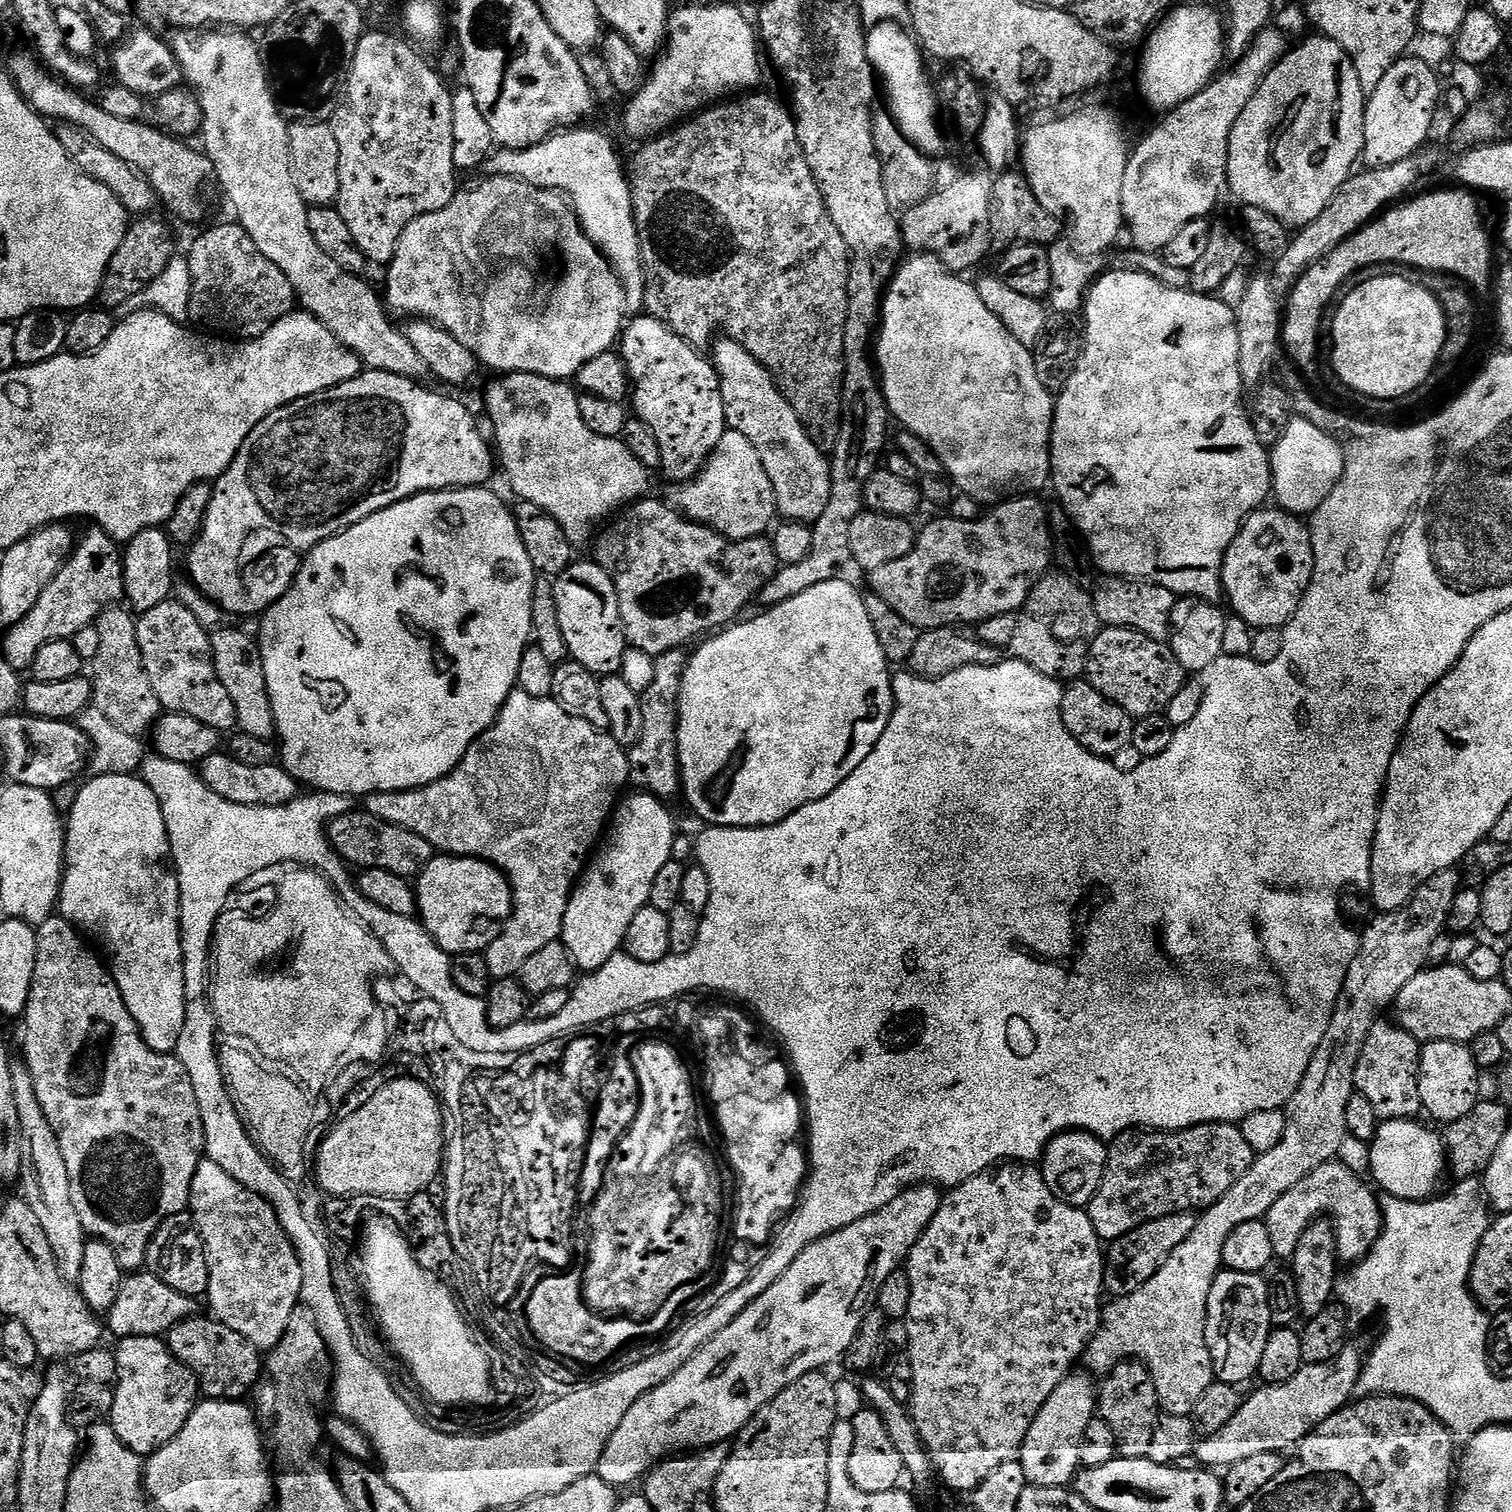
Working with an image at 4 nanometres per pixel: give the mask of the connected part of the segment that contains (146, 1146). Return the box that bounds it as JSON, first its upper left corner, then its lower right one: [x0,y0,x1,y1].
[22,914,204,1270]

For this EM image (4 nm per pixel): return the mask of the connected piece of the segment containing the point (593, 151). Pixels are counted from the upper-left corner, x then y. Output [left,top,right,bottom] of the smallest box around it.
[483,126,641,268]

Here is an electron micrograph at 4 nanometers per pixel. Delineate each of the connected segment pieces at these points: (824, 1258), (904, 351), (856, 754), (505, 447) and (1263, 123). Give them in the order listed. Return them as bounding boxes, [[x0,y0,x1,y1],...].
[[598,1182,942,1486],[874,254,1054,506],[676,578,893,828],[482,372,650,546],[1226,34,1366,230]]

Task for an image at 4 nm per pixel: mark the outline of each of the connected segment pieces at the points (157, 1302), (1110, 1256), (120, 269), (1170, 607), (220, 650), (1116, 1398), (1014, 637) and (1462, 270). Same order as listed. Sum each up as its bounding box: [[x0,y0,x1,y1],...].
[[106,1270,197,1338],[1104,1212,1197,1298],[102,214,177,310],[1090,575,1178,641],[211,627,277,740],[1098,1360,1162,1459],[971,610,1088,682],[1282,186,1493,374]]

